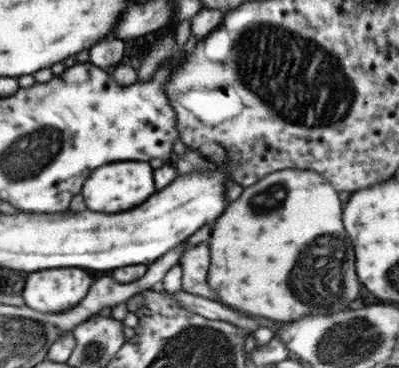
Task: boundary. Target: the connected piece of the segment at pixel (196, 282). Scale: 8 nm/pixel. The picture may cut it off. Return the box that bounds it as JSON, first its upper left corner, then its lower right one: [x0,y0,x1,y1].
[179,244,217,301]

